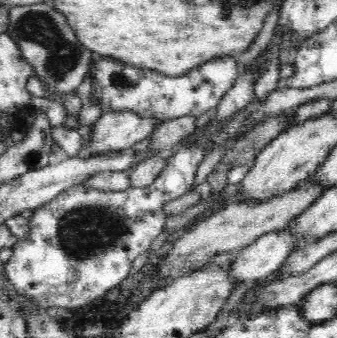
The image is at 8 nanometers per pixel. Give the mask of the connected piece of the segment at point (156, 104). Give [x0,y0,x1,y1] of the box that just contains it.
[89,54,239,125]

